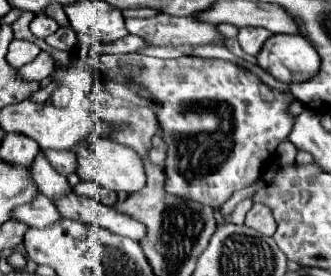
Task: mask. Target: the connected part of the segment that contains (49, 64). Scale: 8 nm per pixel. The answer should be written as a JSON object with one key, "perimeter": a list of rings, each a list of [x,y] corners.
{"perimeter":[[[41,51],[35,61],[31,61],[29,65],[23,65],[23,67],[19,69],[19,75],[23,75],[23,77],[29,75],[29,79],[43,81],[45,77],[49,77],[49,75],[53,73],[53,69],[55,69],[55,59],[53,59],[53,55],[47,53],[47,51]]]}

